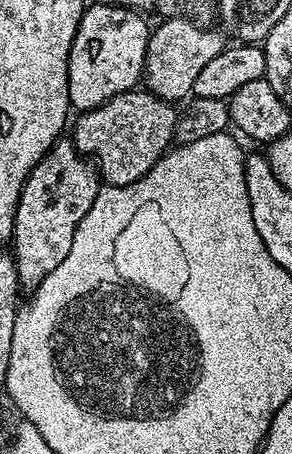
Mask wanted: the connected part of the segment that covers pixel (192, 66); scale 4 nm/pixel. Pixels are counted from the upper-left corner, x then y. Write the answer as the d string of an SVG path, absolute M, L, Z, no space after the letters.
M171 16L160 21L161 25L154 27L149 34L149 45L145 55L145 70L143 84L148 91L159 98L170 102L178 102L190 95L195 86L195 78L219 54L223 47L221 36L212 32L212 27L202 26L193 20L184 20Z

